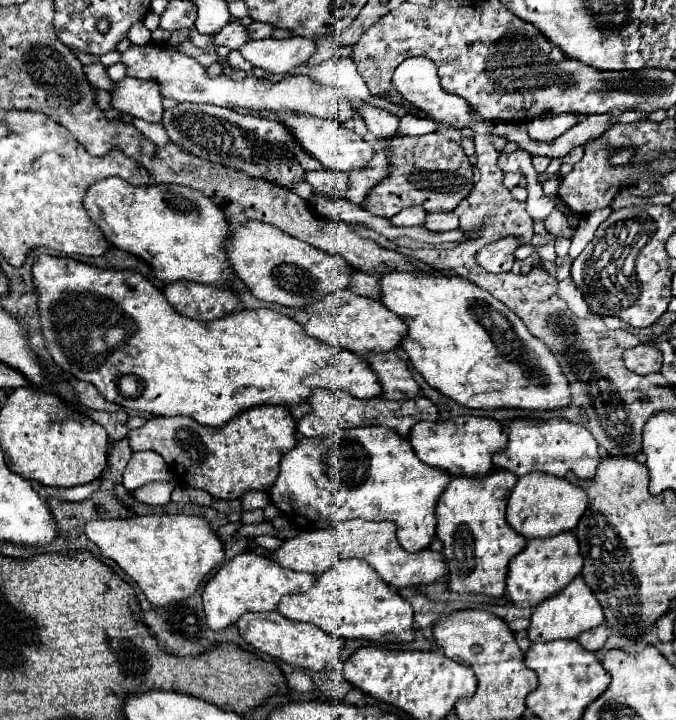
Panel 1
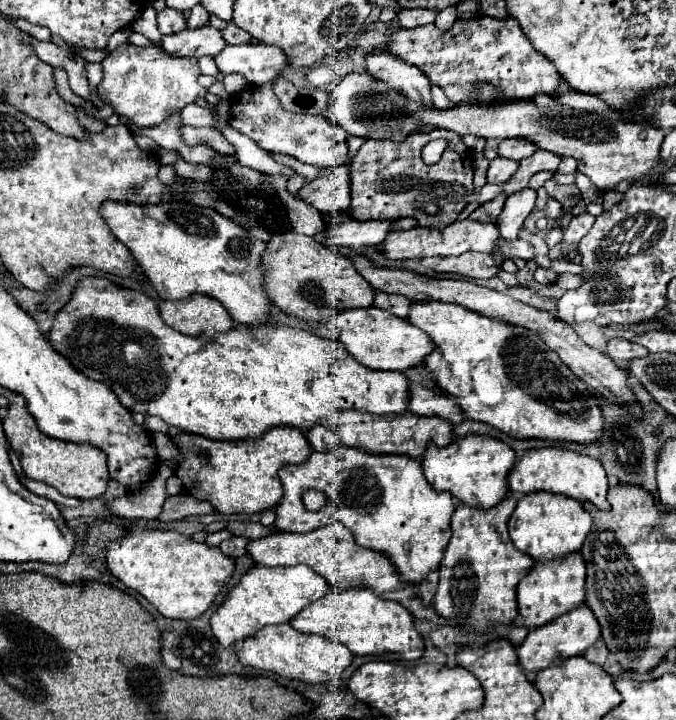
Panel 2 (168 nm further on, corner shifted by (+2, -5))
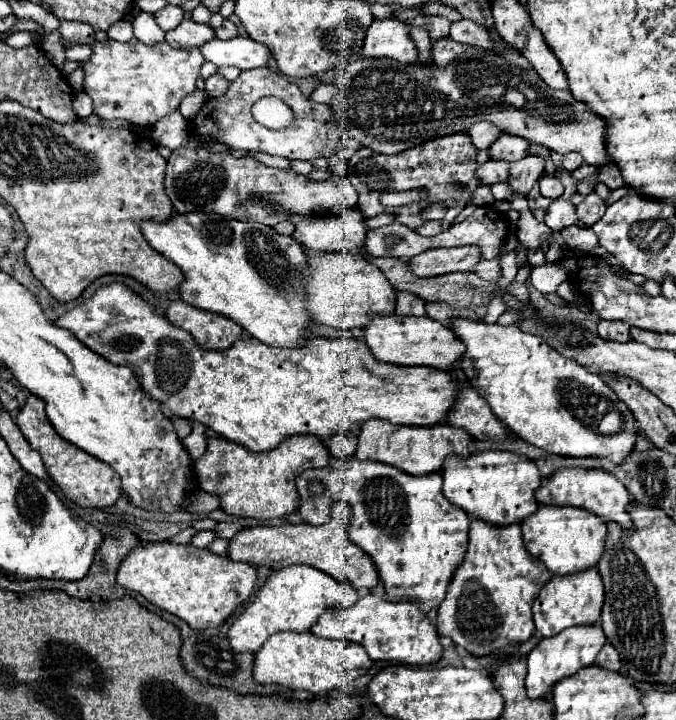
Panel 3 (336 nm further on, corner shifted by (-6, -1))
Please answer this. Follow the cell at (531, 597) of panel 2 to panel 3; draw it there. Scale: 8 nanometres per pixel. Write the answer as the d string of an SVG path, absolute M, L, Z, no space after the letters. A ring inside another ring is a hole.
M584 570L584 574L572 574L566 578L554 576L550 584L546 584L536 602L534 602L534 624L536 630L544 638L552 638L560 634L564 628L570 626L586 626L586 624L600 624L604 604L604 586L598 570Z

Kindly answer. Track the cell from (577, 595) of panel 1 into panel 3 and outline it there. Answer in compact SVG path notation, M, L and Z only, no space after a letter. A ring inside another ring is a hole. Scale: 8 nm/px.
M572 626L570 630L562 630L558 638L544 638L528 656L528 676L526 676L526 690L530 698L546 698L550 696L552 688L576 674L580 668L592 666L598 652L606 644L606 636L600 626Z

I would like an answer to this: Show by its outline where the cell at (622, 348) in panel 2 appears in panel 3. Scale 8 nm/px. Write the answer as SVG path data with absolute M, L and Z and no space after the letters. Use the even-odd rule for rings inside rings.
M600 320L596 332L606 338L606 340L614 340L614 342L628 342L632 340L630 338L630 326L628 324L622 324L622 322L606 322L606 320Z

